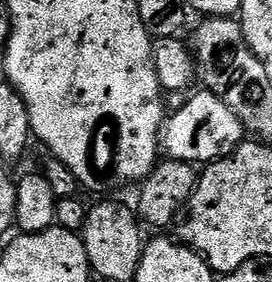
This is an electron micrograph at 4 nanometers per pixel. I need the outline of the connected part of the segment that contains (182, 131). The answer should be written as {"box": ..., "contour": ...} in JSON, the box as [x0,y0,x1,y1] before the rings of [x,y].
{"box":[160,89,245,165],"contour":[[[200,89],[197,95],[192,93],[187,96],[182,109],[171,112],[165,118],[164,130],[160,133],[160,150],[169,160],[207,165],[233,155],[245,139],[242,121],[238,121],[230,105],[223,103],[212,91]]]}

